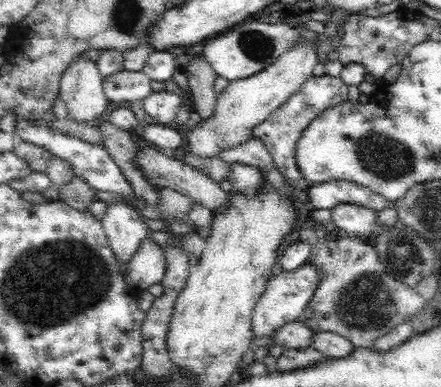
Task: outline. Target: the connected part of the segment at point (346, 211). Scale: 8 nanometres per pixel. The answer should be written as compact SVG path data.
M341 204L332 209L334 227L342 229L348 237L367 240L377 232L378 210L366 206Z

